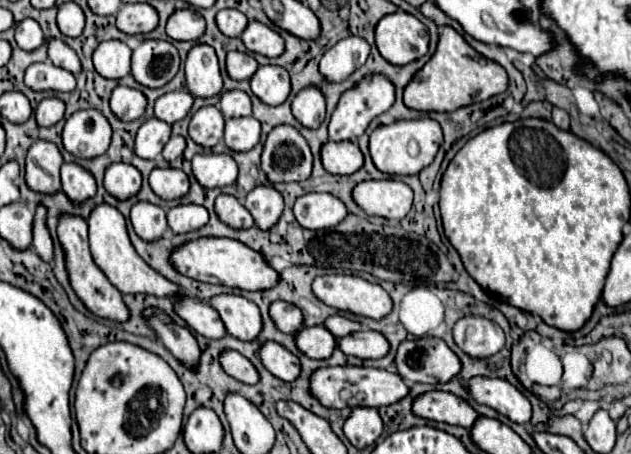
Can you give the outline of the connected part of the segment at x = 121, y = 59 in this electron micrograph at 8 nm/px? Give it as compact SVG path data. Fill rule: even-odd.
M117 39L103 41L93 53L93 63L97 73L107 79L125 77L131 71L131 49L127 47L127 43Z

